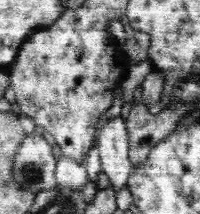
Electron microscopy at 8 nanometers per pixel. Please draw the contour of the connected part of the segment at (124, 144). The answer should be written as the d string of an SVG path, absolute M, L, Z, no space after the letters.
M109 119L98 136L99 157L102 174L107 177L109 187L115 192L127 186L131 171L135 166L129 157L128 131L124 119Z

